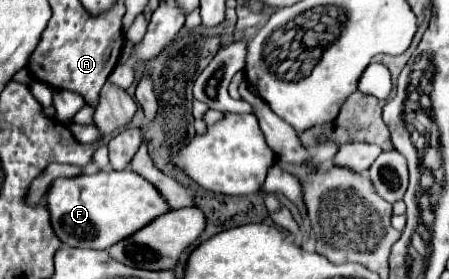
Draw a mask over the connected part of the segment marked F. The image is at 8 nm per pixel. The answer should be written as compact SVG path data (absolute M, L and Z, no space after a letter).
M111 170L81 174L79 178L57 178L45 196L51 212L51 224L59 240L67 246L107 250L115 242L129 238L135 230L141 230L171 206L157 192L157 188L133 170Z

